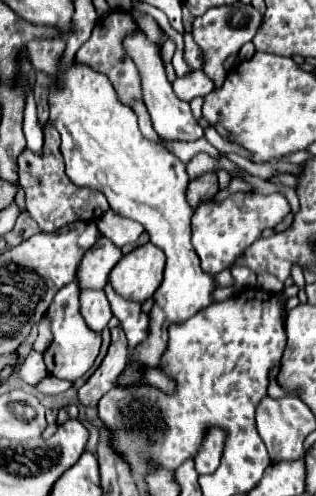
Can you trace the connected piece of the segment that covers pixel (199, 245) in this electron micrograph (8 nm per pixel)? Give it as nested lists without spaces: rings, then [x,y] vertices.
[[[230,194],[222,204],[206,202],[192,216],[192,244],[202,262],[202,270],[208,274],[218,274],[224,268],[230,268],[234,258],[242,254],[254,240],[260,238],[264,228],[274,228],[286,214],[290,206],[282,194]]]

